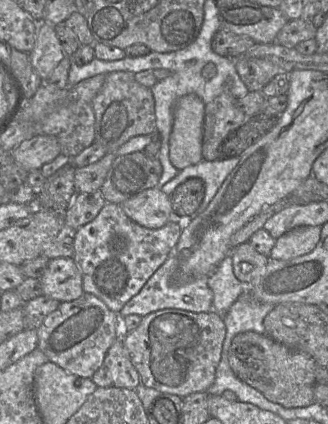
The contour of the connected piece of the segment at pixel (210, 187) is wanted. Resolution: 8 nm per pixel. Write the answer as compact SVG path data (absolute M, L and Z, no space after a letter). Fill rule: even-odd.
M240 156L215 161L202 160L198 164L187 167L168 181L161 190L171 196L174 190L189 178L200 178L205 184L205 197L195 214L203 212L213 199L224 180L238 165Z

